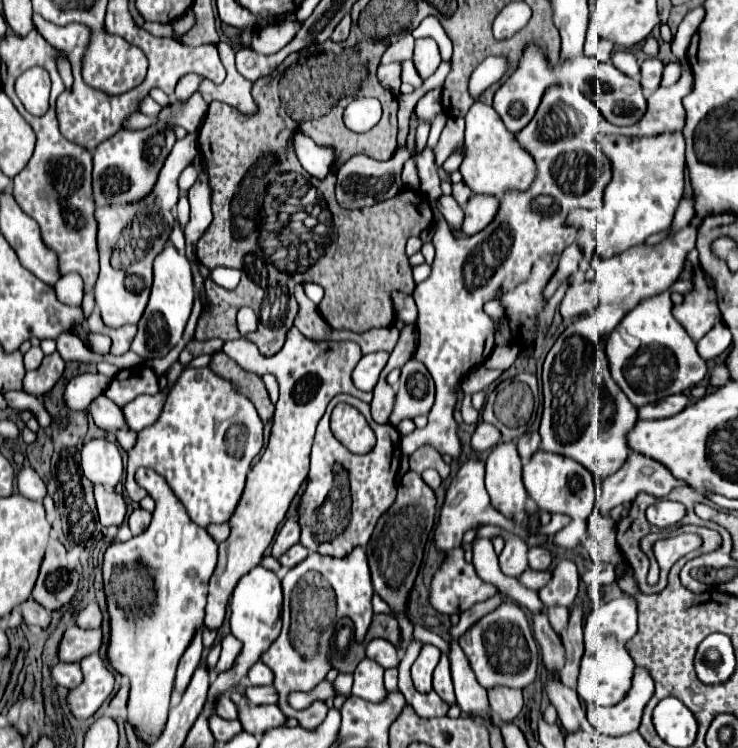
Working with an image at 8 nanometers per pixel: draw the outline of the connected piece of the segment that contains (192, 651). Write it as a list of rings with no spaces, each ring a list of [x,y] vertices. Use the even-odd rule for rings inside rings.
[[[198,631],[198,633],[196,633],[196,637],[194,637],[194,641],[190,643],[190,647],[186,649],[186,653],[184,653],[184,657],[182,657],[180,665],[178,665],[176,683],[174,683],[174,693],[176,693],[176,695],[182,695],[182,693],[184,693],[184,689],[188,687],[190,677],[192,677],[194,669],[196,669],[196,667],[198,667],[198,663],[200,663],[202,649],[204,649],[204,647],[202,647],[202,631]]]

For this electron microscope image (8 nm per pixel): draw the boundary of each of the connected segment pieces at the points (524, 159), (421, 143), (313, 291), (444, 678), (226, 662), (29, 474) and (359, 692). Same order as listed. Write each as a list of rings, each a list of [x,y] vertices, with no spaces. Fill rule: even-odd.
[[[476,101],[466,115],[466,149],[468,153],[460,165],[460,173],[462,181],[474,193],[502,197],[506,189],[526,191],[532,185],[536,175],[534,159],[522,147],[518,147],[514,135],[504,127],[500,115],[480,101]]]
[[[420,123],[416,129],[416,145],[414,145],[414,153],[420,155],[422,149],[426,147],[426,139],[428,139],[428,131],[430,131],[430,123]]]
[[[304,283],[302,287],[304,287],[304,293],[308,295],[308,299],[312,299],[316,305],[322,301],[324,291],[322,291],[322,287],[320,287],[320,285],[314,285],[314,283]]]
[[[442,655],[438,661],[438,667],[434,669],[434,679],[432,679],[434,691],[450,705],[456,705],[454,699],[454,687],[452,687],[452,677],[450,677],[450,661],[448,655]]]
[[[231,633],[226,635],[222,639],[222,655],[220,655],[220,661],[216,663],[216,673],[222,673],[232,668],[234,660],[240,653],[242,643],[234,637]],[[228,641],[228,643],[226,643]]]
[[[24,465],[16,473],[16,487],[18,487],[20,495],[24,495],[24,497],[28,497],[32,501],[42,501],[44,495],[46,495],[44,481],[38,477],[38,473],[30,465]]]
[[[362,659],[354,671],[352,695],[364,701],[372,701],[372,703],[382,701],[386,697],[382,675],[384,675],[384,669],[378,663],[370,659]]]

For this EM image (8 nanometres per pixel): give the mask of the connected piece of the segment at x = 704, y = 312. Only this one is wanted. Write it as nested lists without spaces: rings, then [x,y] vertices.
[[[694,267],[692,289],[684,295],[680,307],[674,305],[672,313],[694,343],[700,341],[716,325],[716,321],[720,321],[714,283],[704,269]]]

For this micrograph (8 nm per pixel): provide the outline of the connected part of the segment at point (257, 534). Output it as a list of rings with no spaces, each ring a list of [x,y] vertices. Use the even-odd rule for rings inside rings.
[[[293,326],[288,331],[282,351],[272,357],[264,357],[246,337],[228,341],[222,351],[232,357],[244,371],[254,371],[256,375],[272,373],[280,387],[280,399],[276,403],[268,445],[260,461],[250,469],[242,499],[238,501],[238,509],[234,511],[232,519],[228,519],[230,537],[218,545],[218,565],[210,579],[206,605],[206,627],[210,629],[218,629],[222,625],[226,605],[236,583],[242,575],[260,563],[264,549],[272,543],[274,533],[284,519],[292,499],[296,497],[300,485],[306,481],[314,431],[326,411],[328,401],[338,393],[356,395],[364,403],[372,401],[372,393],[358,391],[352,383],[352,369],[362,357],[360,347],[354,341],[312,341]]]

